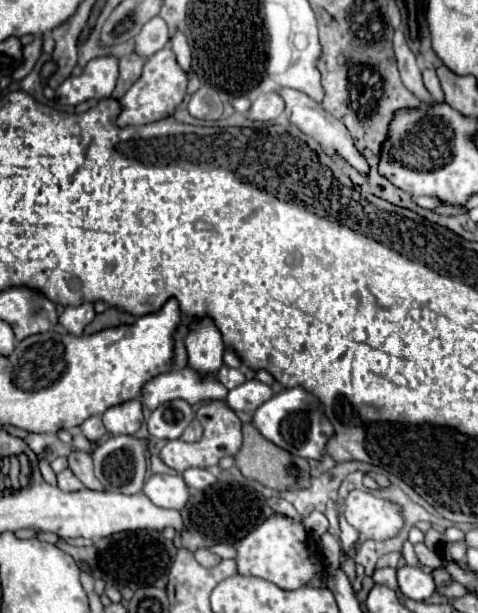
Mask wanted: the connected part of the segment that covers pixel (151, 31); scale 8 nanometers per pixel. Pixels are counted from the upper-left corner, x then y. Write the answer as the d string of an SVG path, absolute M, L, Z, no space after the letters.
M153 17L141 33L135 37L135 53L139 57L151 57L169 43L169 29L161 17Z

